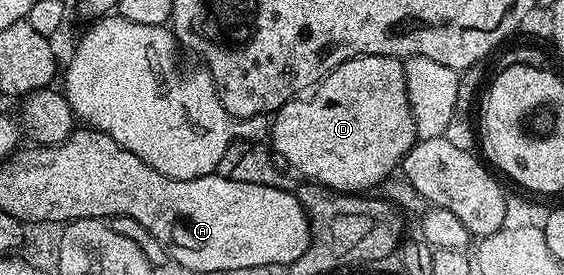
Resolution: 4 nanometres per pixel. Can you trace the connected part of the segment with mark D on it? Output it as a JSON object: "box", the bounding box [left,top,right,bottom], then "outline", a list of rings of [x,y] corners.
{"box":[271,56,417,194],"outline":[[[357,56],[353,60],[343,62],[334,72],[329,73],[320,84],[316,85],[308,94],[300,98],[294,98],[285,103],[272,117],[273,120],[273,144],[271,148],[278,157],[282,156],[295,171],[301,176],[306,176],[305,180],[316,182],[323,187],[331,188],[337,192],[365,194],[376,186],[385,184],[401,167],[408,152],[417,143],[417,127],[415,118],[411,114],[411,106],[407,98],[407,82],[405,81],[405,66],[398,57],[395,56]]]}

